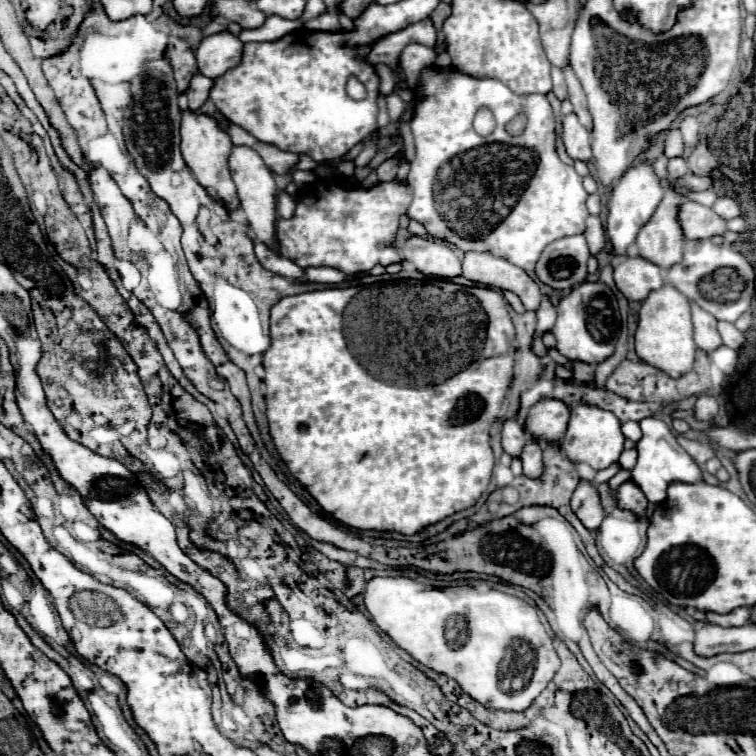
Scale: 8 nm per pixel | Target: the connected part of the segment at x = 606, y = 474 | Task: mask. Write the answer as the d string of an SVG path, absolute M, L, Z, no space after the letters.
M612 463L610 467L606 467L606 469L602 469L602 471L598 471L596 473L596 477L592 479L596 485L600 485L600 483L606 483L606 481L610 481L618 471L620 471L622 467L620 467L620 463Z

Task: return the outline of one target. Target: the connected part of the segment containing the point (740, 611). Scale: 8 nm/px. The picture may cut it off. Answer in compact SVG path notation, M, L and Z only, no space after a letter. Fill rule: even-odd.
M738 607L730 613L706 613L708 623L716 623L722 627L740 627L750 621L750 607Z

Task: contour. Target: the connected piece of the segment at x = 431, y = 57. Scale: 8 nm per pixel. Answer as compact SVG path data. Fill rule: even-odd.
M410 43L404 47L402 51L402 57L400 57L400 65L402 65L402 71L406 73L406 81L408 81L408 87L410 89L416 89L418 87L418 77L420 77L420 71L428 65L434 65L436 61L436 53L432 47L426 47L422 43Z

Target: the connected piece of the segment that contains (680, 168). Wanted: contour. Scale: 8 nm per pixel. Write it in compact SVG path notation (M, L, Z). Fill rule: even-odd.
M674 157L674 159L668 159L668 175L670 177L680 177L688 171L688 163L684 157Z

